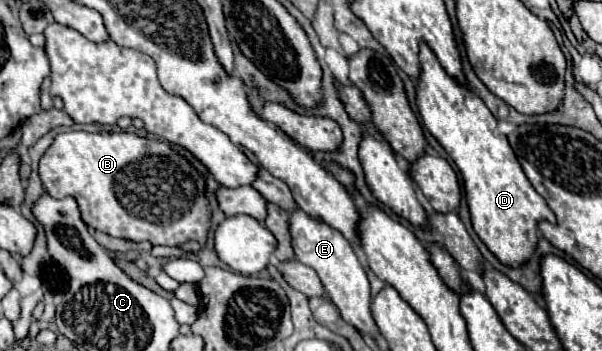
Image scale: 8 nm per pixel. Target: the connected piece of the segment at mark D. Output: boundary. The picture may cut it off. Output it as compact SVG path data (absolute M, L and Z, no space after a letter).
M426 43L418 45L418 57L420 75L416 79L416 105L420 119L462 173L464 197L474 231L504 265L518 267L534 253L540 235L538 223L544 219L556 223L556 217L530 185L508 139L496 131L496 119L484 101L464 83L450 77Z

